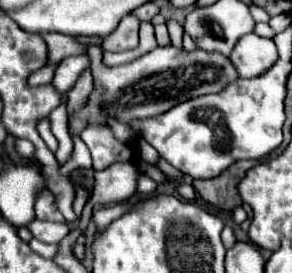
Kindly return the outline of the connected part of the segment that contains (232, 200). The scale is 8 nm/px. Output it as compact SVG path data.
M236 161L226 171L222 171L218 177L194 179L192 185L204 201L208 201L210 205L214 205L222 211L230 211L232 207L242 203L240 195L236 191L236 185L244 177L248 167L250 165L246 161Z

